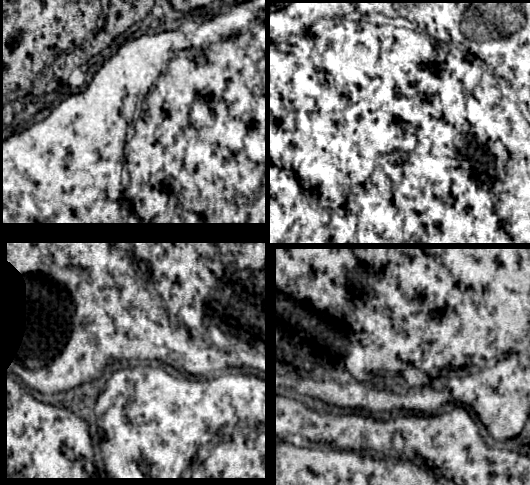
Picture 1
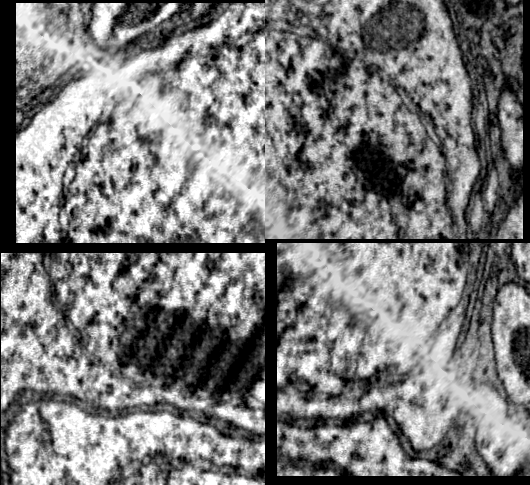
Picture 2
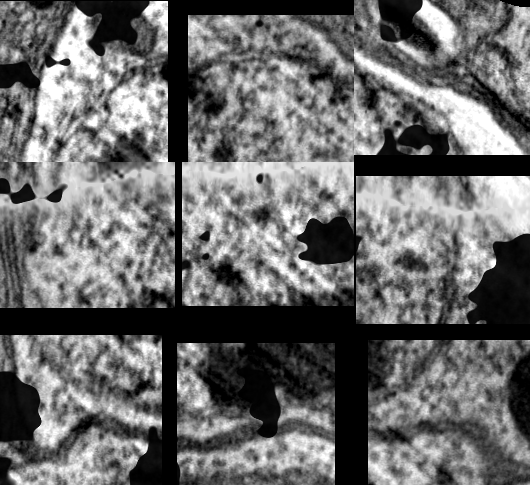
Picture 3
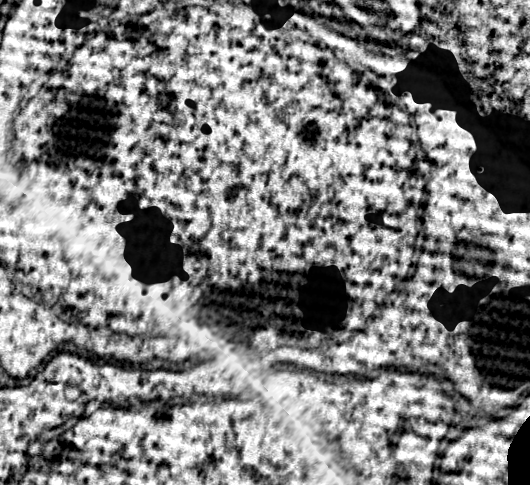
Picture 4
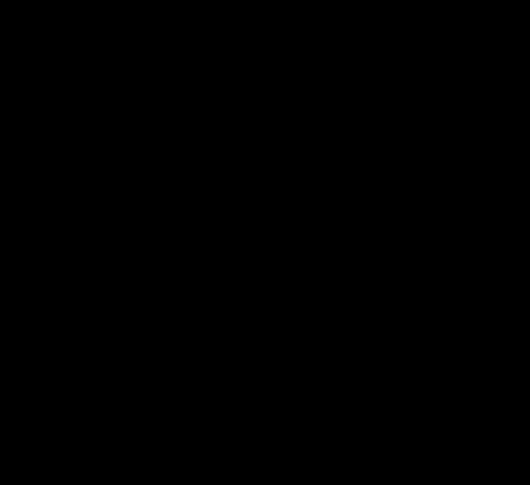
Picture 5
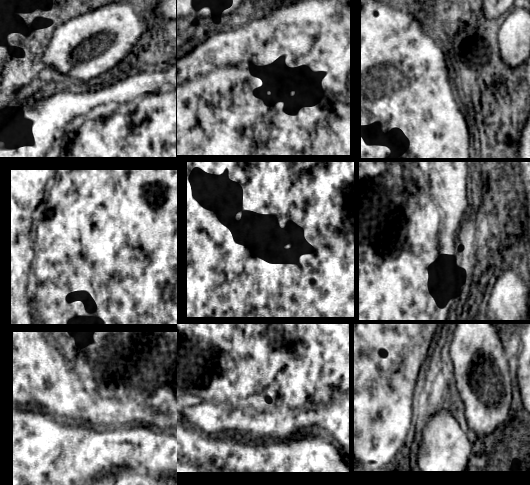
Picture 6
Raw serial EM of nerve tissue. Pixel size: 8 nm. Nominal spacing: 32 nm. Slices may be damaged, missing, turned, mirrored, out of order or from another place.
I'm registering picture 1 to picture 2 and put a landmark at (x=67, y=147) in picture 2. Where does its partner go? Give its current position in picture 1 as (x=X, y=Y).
(x=128, y=105)

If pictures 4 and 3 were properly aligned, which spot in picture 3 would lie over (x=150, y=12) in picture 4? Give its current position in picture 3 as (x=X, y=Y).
(x=207, y=67)

